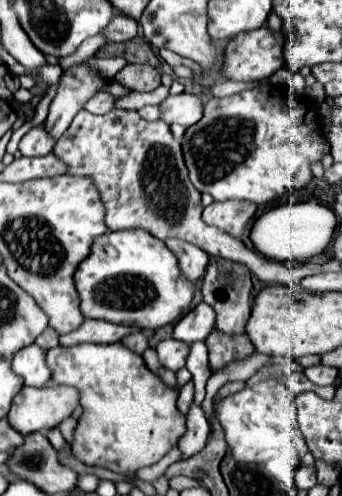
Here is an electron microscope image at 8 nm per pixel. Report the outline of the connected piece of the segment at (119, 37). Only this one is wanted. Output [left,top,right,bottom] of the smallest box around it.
[100,14,138,42]

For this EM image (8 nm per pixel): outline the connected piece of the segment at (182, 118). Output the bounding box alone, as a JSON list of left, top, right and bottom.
[160,94,202,128]

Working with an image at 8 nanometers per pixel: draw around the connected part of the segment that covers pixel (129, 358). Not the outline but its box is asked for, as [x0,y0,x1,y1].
[46,344,186,476]

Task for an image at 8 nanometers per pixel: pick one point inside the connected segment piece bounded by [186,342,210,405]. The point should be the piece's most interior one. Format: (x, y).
(197, 363)

